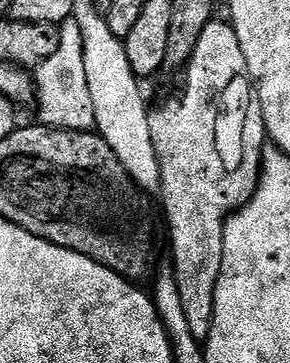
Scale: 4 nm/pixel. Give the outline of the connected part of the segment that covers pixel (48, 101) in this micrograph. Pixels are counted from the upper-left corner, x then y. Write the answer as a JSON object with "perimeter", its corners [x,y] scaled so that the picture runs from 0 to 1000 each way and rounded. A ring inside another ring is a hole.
{"perimeter":[[[228,52],[203,66],[200,135],[172,168],[117,196],[117,298],[138,314],[134,336],[155,350],[200,350],[214,361],[314,361],[331,344],[324,278],[310,270],[310,234],[297,234],[297,174],[283,146],[283,91],[269,58]]]}

